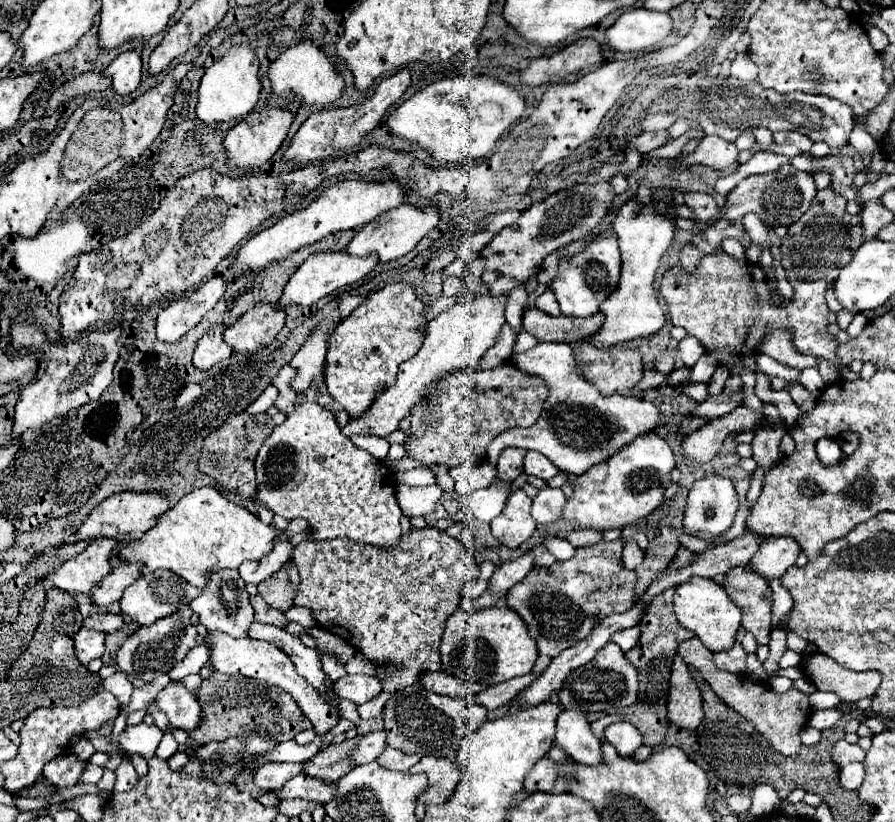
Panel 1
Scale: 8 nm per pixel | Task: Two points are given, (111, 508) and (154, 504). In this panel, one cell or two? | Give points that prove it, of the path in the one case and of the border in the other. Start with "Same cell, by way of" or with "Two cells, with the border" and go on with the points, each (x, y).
Same cell, by way of (118, 517)

